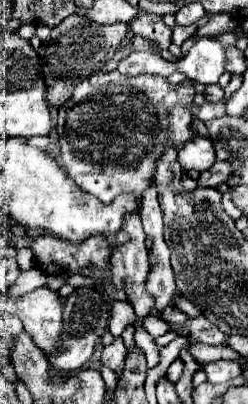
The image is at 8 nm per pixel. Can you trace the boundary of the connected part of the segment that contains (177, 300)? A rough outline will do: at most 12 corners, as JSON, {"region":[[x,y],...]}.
{"region":[[175,294],[171,300],[171,306],[182,310],[189,319],[201,314],[187,298],[181,294]]}

